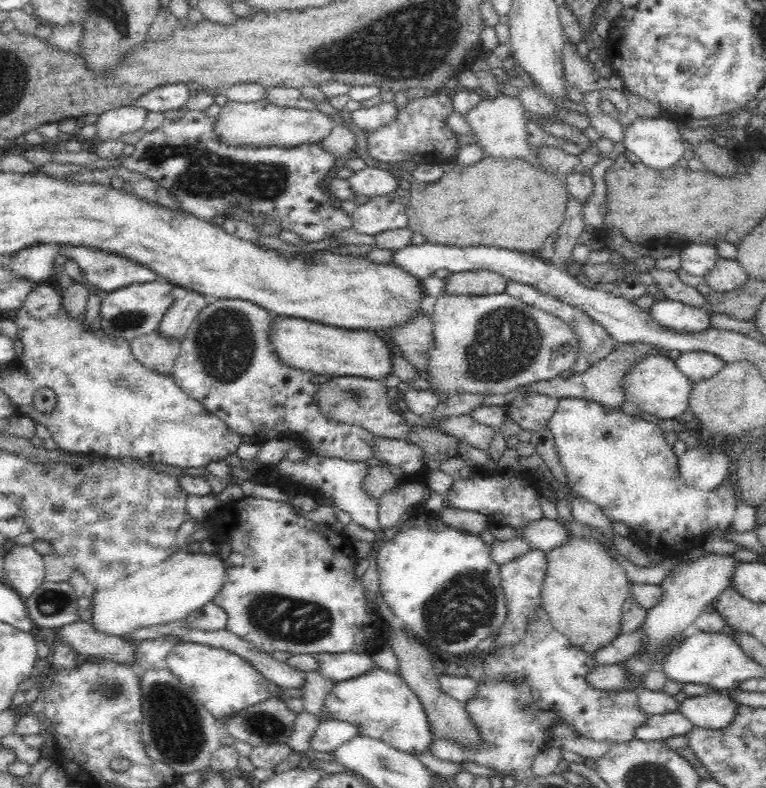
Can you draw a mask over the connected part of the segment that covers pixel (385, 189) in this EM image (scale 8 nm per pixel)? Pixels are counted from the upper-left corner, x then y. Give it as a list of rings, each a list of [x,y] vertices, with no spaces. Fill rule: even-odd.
[[[367,166],[347,178],[356,196],[363,194],[370,198],[386,195],[398,188],[398,180],[390,171]]]

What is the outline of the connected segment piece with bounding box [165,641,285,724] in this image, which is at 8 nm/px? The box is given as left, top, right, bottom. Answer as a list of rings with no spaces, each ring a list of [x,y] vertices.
[[[179,641],[165,660],[171,673],[194,689],[197,699],[220,724],[234,712],[240,712],[240,709],[258,704],[262,700],[285,700],[282,687],[266,679],[250,661],[242,659],[238,653],[212,645]]]

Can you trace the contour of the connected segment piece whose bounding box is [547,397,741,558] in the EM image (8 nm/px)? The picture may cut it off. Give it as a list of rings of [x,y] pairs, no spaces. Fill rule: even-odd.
[[[568,397],[559,399],[558,408],[556,408],[556,412],[553,412],[552,416],[549,418],[547,426],[554,436],[555,448],[558,452],[561,466],[566,473],[569,488],[573,492],[576,492],[577,496],[582,496],[585,500],[596,504],[610,521],[623,522],[628,525],[632,529],[632,535],[646,548],[654,549],[670,558],[680,557],[682,554],[688,553],[694,549],[695,546],[702,546],[702,543],[709,537],[720,537],[722,534],[726,534],[726,532],[733,532],[732,523],[735,520],[734,515],[736,514],[737,502],[740,500],[741,494],[736,486],[735,478],[731,476],[716,489],[708,491],[698,490],[688,485],[685,480],[681,478],[678,465],[679,458],[676,457],[674,453],[673,445],[668,444],[664,435],[662,435],[663,430],[658,423],[646,422],[646,419],[640,418],[639,414],[632,414],[629,408],[618,411],[618,409],[607,408],[603,404],[593,400],[586,400],[580,397]]]

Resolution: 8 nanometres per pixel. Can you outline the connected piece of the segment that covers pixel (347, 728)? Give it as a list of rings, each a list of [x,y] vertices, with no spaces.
[[[332,718],[319,722],[314,733],[311,749],[329,753],[349,742],[352,738],[359,736],[356,725]]]

